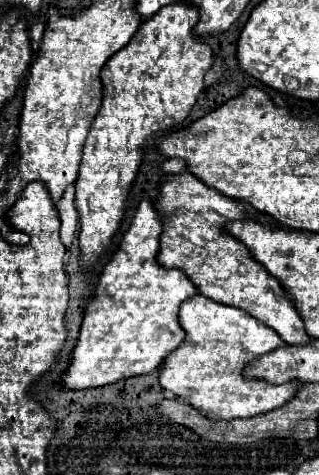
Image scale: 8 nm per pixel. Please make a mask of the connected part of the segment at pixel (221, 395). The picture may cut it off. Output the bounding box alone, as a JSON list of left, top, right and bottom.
[159,295,303,421]

